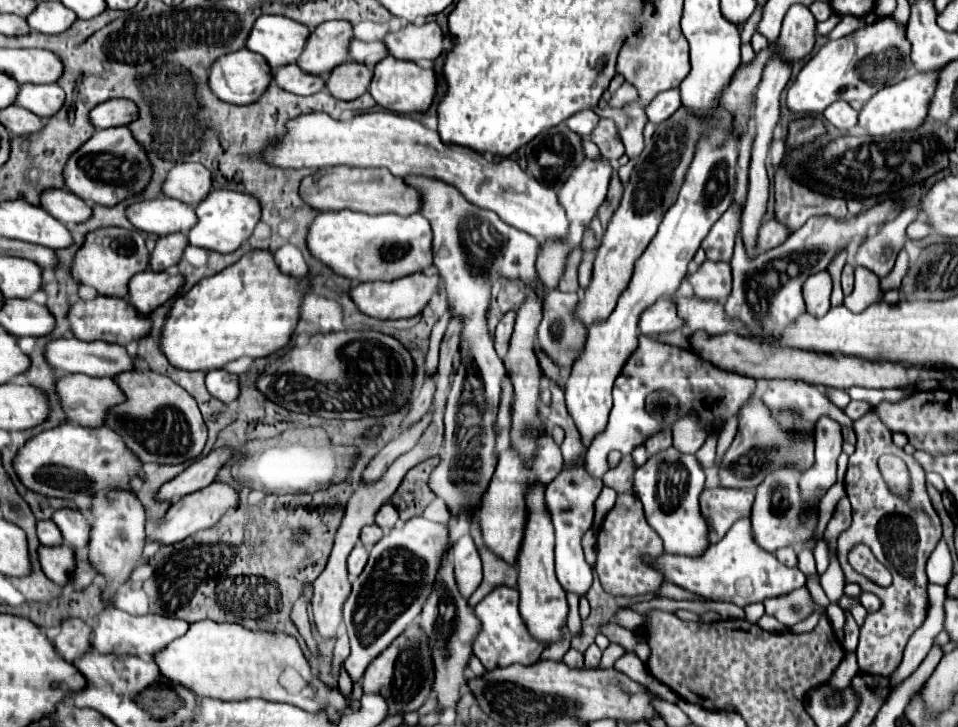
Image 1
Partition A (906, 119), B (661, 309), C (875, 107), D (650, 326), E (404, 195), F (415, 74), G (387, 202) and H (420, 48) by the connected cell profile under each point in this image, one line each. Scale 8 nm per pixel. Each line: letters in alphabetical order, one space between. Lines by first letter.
A C
B D
E G
F
H

